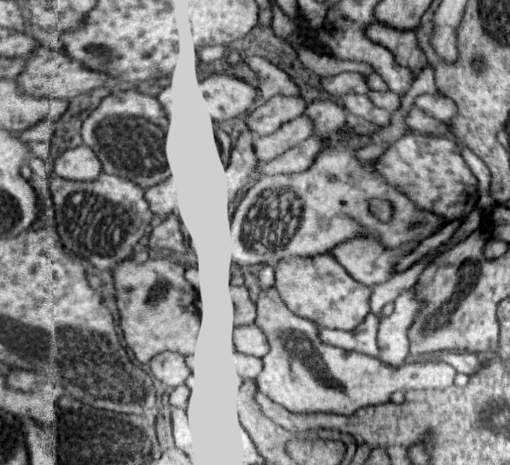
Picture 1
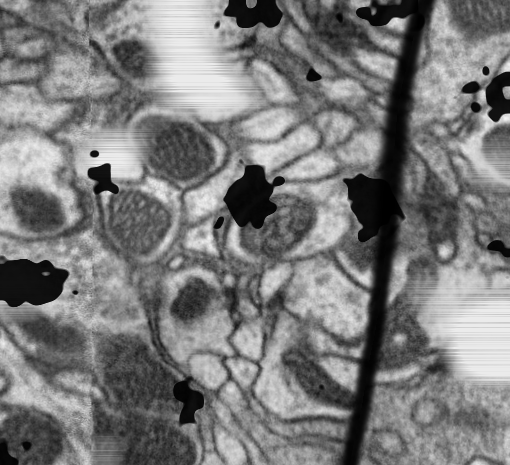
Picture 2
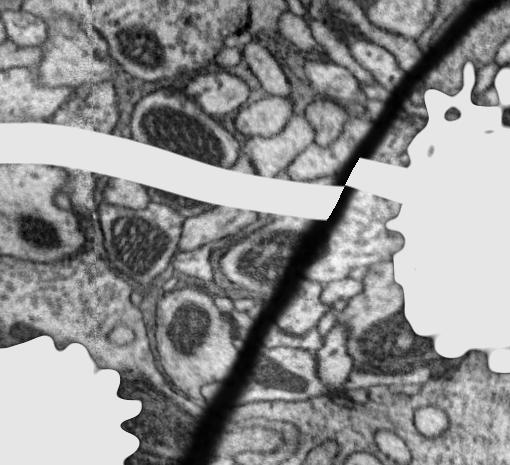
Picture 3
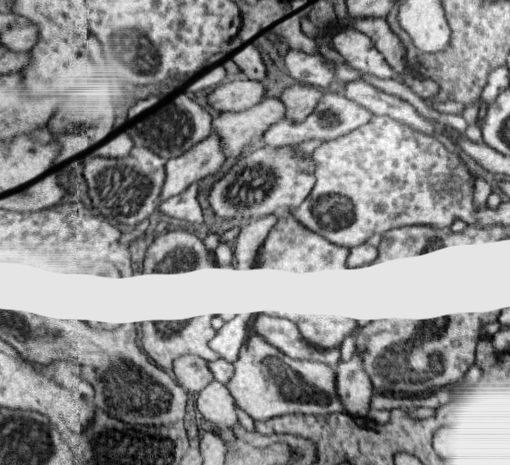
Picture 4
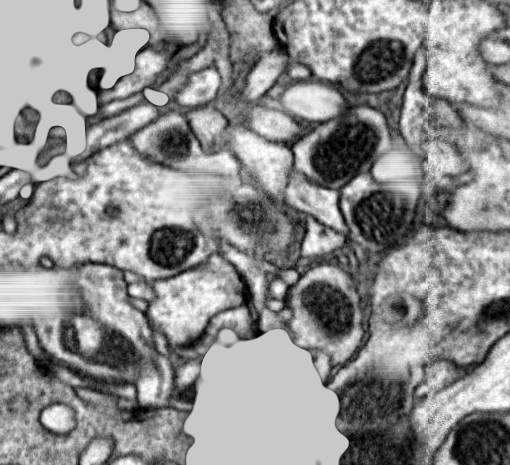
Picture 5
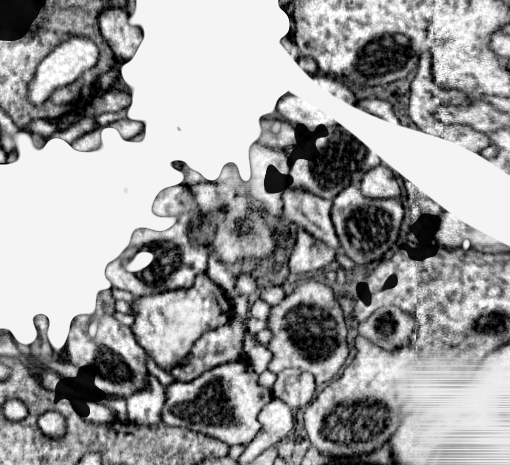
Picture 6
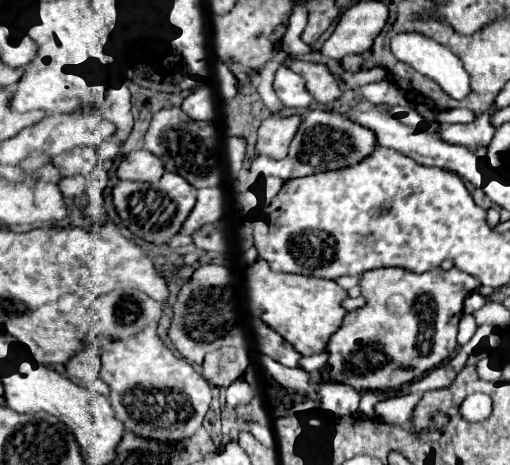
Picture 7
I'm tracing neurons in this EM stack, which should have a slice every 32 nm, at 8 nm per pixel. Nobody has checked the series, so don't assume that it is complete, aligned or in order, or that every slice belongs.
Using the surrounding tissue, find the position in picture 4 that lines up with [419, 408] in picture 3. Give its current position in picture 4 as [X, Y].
[437, 429]

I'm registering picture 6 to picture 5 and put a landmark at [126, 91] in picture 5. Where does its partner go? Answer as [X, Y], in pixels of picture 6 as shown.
[116, 104]

